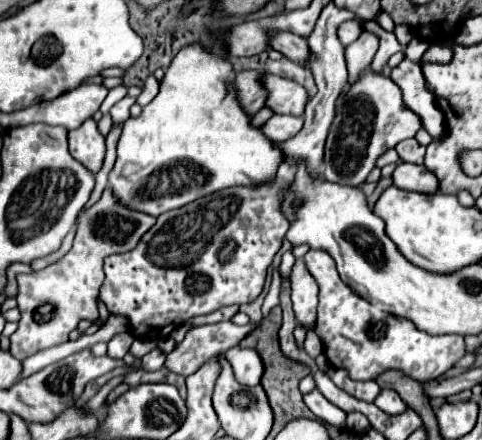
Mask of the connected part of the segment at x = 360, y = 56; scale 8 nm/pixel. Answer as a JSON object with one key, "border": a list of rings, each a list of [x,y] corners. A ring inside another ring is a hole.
{"border":[[[363,31],[361,37],[345,49],[347,71],[349,71],[349,81],[351,83],[359,77],[359,73],[363,69],[367,69],[371,65],[377,49],[379,49],[379,37],[371,31]]]}

